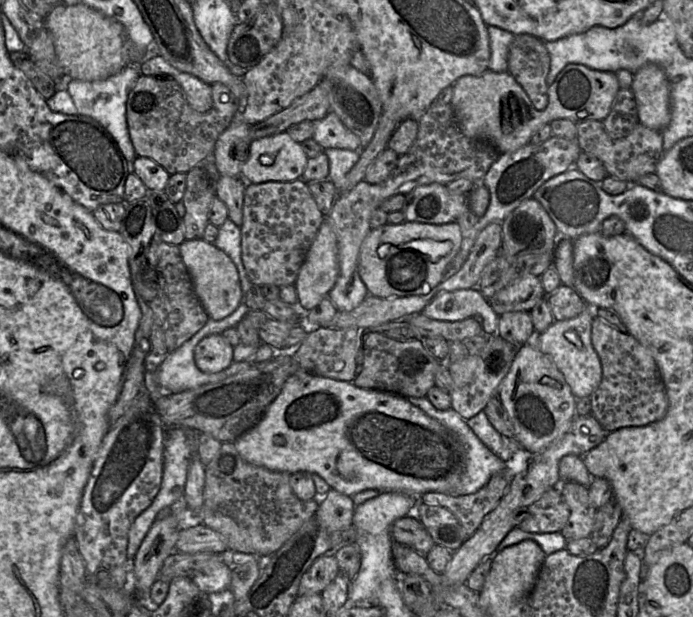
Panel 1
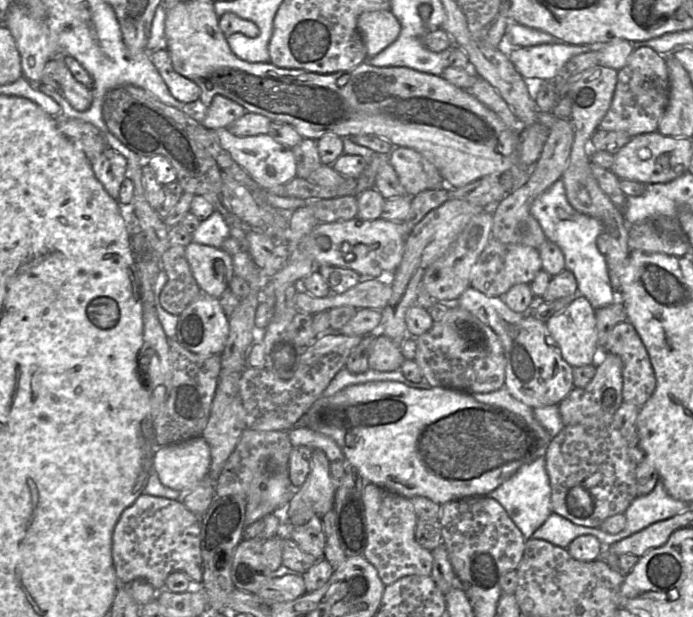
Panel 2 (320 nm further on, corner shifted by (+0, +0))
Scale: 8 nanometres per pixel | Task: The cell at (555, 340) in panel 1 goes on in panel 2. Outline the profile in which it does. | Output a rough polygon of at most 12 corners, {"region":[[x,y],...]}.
{"region":[[583,296],[546,322],[573,368],[600,357],[595,310]]}

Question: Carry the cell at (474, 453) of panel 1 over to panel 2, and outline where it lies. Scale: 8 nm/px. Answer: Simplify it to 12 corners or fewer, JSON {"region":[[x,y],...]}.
{"region":[[545,457],[489,496],[530,539],[552,513]]}

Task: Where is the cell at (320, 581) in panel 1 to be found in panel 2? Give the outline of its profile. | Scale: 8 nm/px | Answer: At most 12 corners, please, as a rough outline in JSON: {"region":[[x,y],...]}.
{"region":[[322,518],[302,525],[285,521],[282,537],[294,540],[317,560],[324,558]]}

